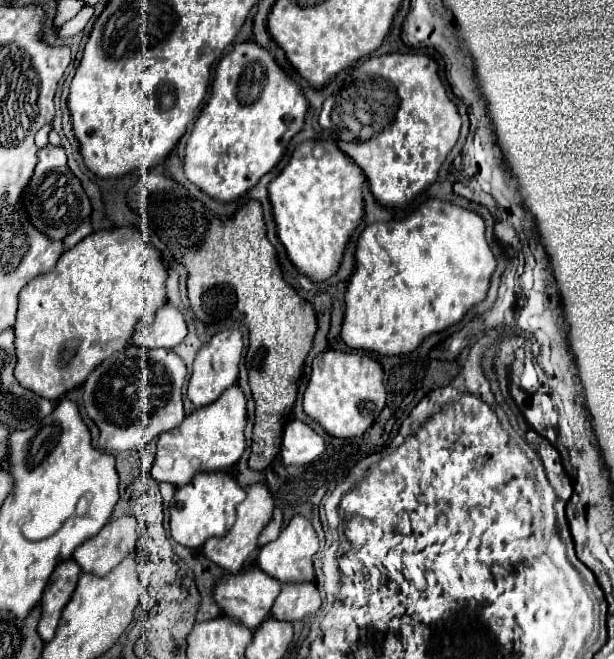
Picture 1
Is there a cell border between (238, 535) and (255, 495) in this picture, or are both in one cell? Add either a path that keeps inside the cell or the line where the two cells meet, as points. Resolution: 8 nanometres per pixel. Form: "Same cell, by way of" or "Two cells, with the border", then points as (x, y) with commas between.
Same cell, by way of (247, 518)

